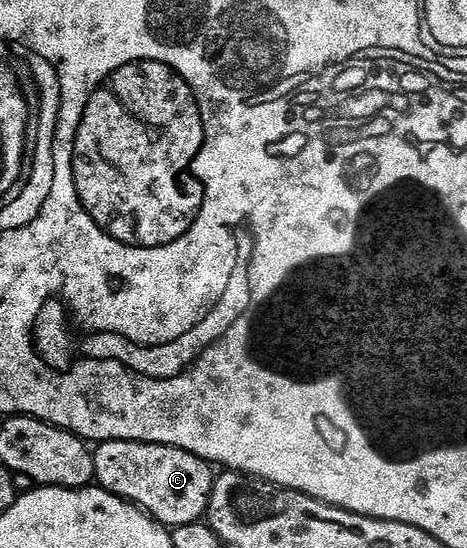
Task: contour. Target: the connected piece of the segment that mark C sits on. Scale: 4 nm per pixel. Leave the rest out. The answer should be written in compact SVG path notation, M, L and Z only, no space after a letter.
M110 439L107 443L98 443L93 452L94 478L97 486L142 508L156 522L173 529L197 523L205 516L216 478L215 472L210 472L213 471L211 464L206 460L179 447L165 447L159 443L135 443L132 439Z

